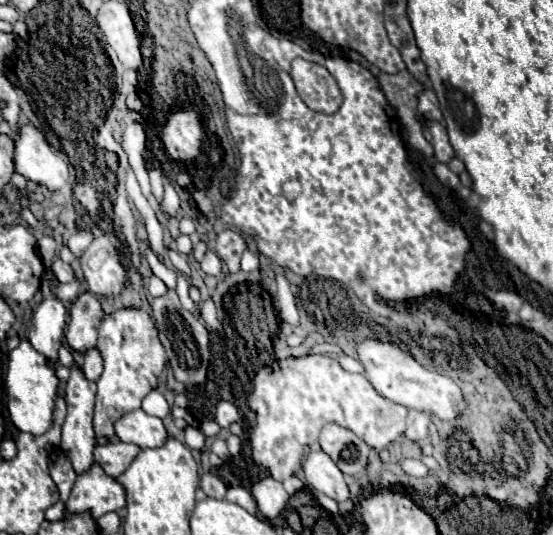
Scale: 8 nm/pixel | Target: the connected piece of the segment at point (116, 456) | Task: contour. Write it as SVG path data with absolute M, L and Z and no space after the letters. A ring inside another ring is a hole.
M106 443L106 445L96 445L94 449L94 461L100 463L100 467L106 471L110 477L118 477L124 473L132 459L138 455L140 447L132 443Z

